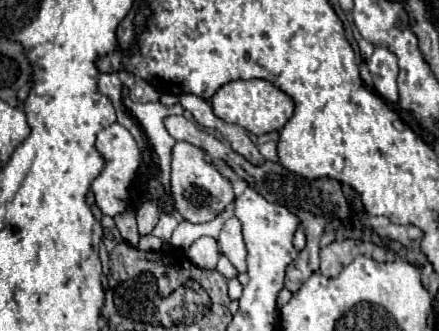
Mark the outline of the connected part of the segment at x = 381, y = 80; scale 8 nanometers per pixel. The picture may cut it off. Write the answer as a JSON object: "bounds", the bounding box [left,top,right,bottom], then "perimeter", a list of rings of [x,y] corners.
{"bounds":[368,46,398,102],"perimeter":[[[376,46],[372,58],[368,58],[368,70],[374,78],[374,88],[388,102],[398,102],[398,58],[390,48]]]}

